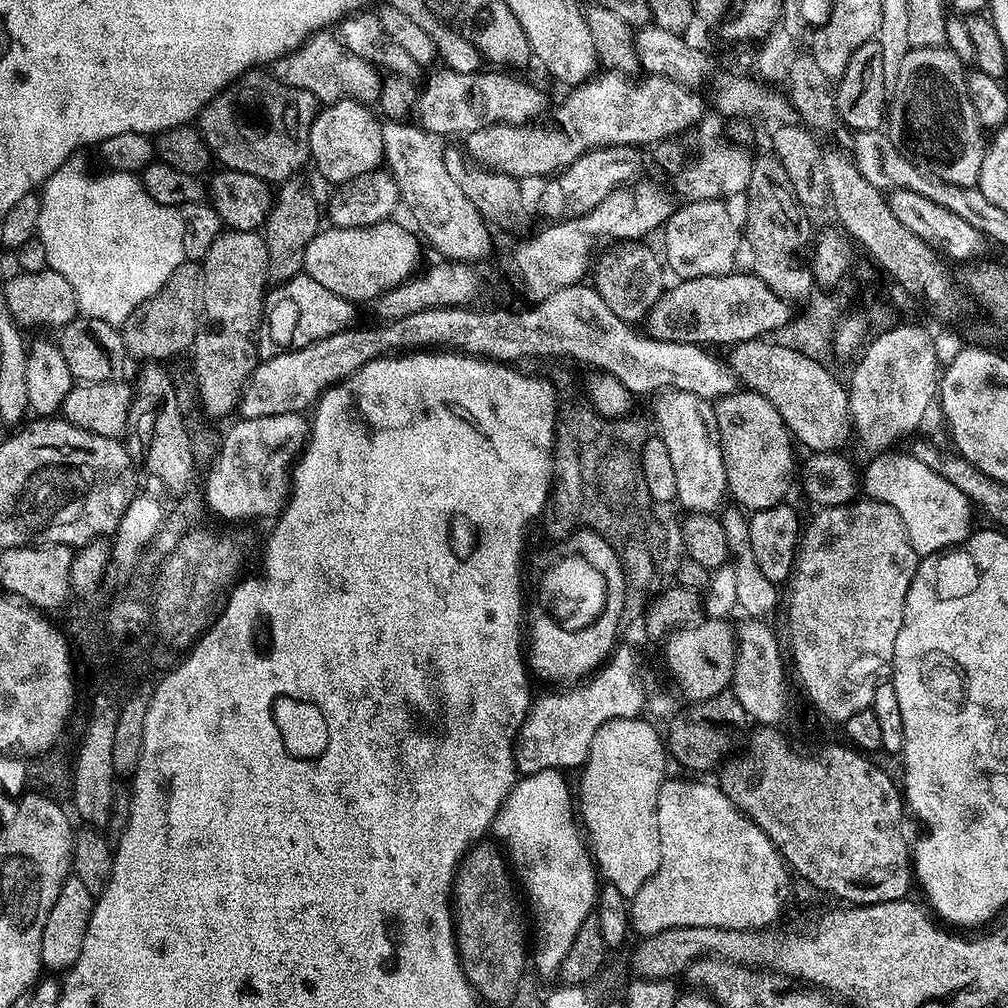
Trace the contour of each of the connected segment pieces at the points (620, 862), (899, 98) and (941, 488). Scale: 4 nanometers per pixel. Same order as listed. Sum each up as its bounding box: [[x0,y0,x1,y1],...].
[[578,717,666,898],[886,46,986,187],[862,450,974,558]]

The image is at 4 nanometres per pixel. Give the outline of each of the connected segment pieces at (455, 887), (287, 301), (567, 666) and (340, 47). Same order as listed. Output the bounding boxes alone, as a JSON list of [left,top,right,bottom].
[[450,843,526,1006],[256,274,357,360],[526,592,622,682],[270,30,381,106]]

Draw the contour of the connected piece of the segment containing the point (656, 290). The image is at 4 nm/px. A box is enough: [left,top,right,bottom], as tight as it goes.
[594,240,666,322]

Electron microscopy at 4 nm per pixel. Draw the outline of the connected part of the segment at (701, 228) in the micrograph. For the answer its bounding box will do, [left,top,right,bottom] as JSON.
[663,200,742,280]

